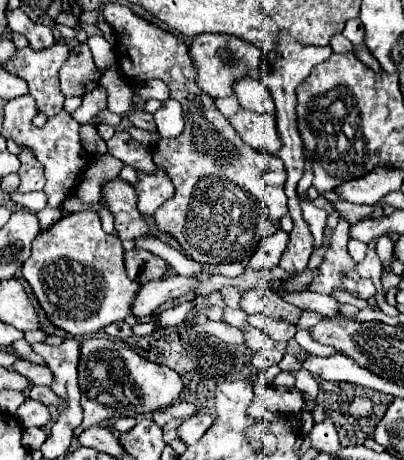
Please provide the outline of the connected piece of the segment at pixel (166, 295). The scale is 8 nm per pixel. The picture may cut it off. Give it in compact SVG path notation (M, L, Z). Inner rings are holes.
M172 274L158 282L146 282L136 292L136 298L130 308L132 316L136 316L136 318L152 316L154 310L158 306L162 306L164 302L186 296L188 292L194 292L202 280L206 280L206 276L204 278L186 278L186 276Z

